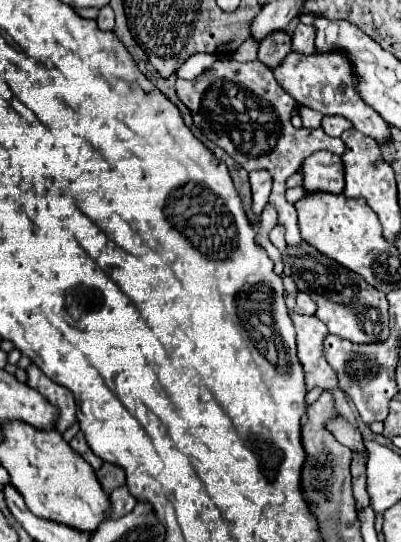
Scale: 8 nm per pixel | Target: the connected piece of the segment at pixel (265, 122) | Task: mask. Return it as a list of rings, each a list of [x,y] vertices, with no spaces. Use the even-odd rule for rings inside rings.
[[[259,60],[255,62],[215,62],[213,68],[205,70],[195,80],[175,82],[177,98],[191,110],[193,124],[221,150],[225,150],[235,162],[239,162],[247,172],[267,170],[273,178],[273,192],[269,204],[277,210],[277,224],[285,226],[287,244],[299,244],[297,210],[285,200],[285,180],[299,170],[299,164],[317,150],[329,150],[333,154],[343,154],[345,144],[341,138],[331,138],[323,130],[295,128],[291,124],[291,112],[295,100],[277,84],[273,72],[263,68]],[[279,100],[279,102],[273,102]],[[293,154],[293,156],[289,156]]]

